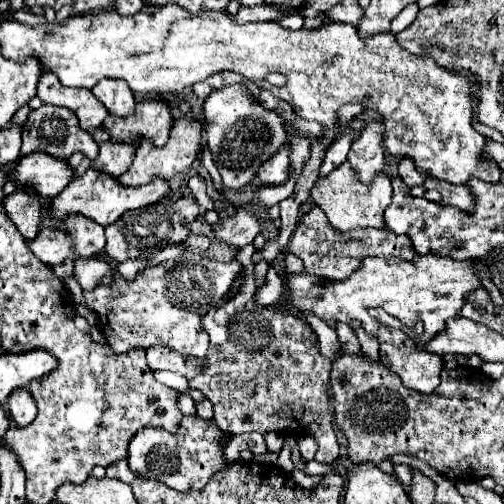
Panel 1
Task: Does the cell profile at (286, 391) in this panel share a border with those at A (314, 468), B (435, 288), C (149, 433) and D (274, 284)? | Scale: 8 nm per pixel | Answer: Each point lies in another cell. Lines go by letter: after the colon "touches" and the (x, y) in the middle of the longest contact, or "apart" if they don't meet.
A: touches (323, 463)
B: touches (292, 311)
C: touches (220, 427)
D: touches (261, 304)

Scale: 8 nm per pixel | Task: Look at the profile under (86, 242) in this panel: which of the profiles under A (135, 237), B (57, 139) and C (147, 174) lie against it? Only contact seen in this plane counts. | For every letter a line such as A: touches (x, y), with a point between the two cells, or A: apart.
A: touches (105, 239)
B: apart
C: apart

